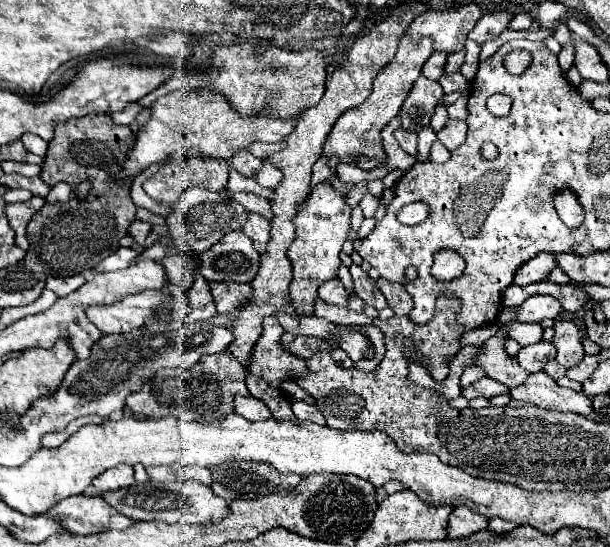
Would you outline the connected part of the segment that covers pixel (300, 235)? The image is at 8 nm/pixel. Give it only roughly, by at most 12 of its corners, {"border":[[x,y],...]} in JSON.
{"border":[[329,182],[299,208],[291,306],[313,316],[341,266],[349,206]]}

